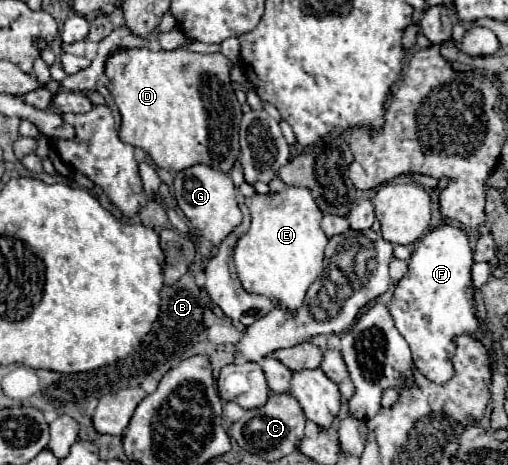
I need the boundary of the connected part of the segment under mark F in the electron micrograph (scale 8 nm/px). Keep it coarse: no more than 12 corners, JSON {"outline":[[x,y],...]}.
{"outline":[[466,232],[416,242],[390,314],[416,368],[454,376],[452,338],[474,336]]}

